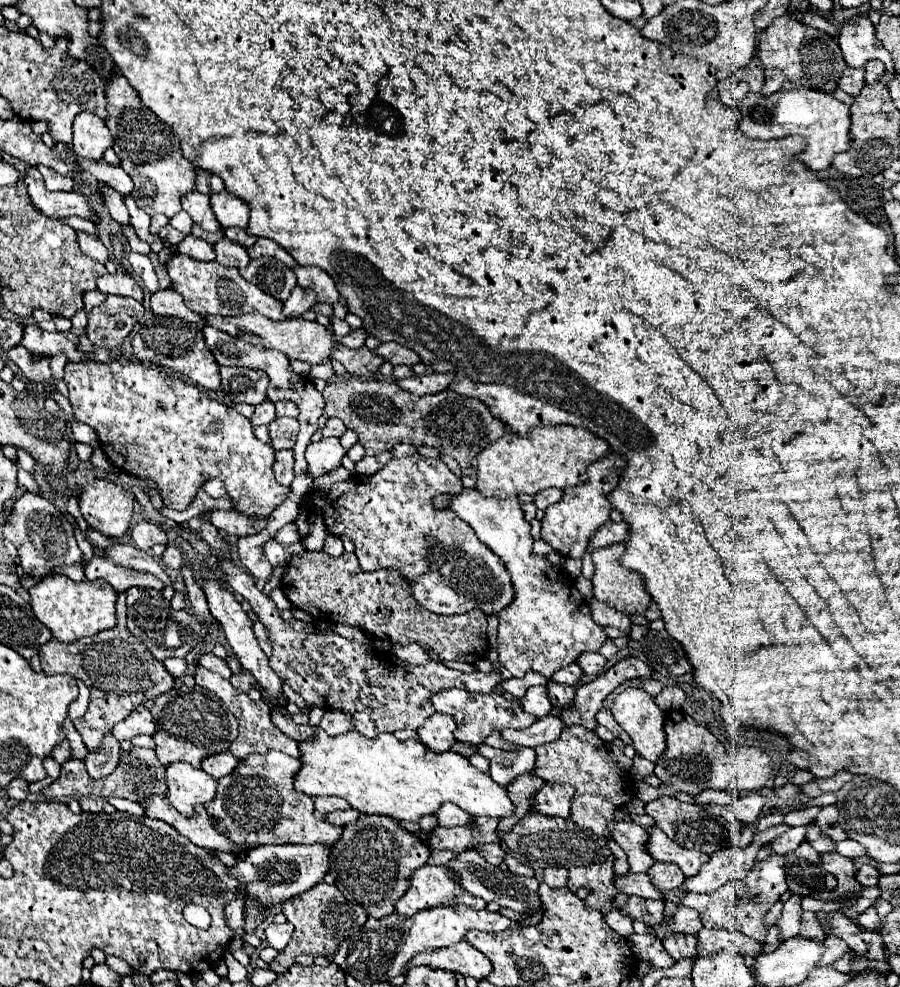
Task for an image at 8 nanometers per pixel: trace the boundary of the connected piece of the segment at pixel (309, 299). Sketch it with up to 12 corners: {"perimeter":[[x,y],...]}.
{"perimeter":[[301,286],[285,300],[287,316],[301,316],[317,304],[313,292]]}

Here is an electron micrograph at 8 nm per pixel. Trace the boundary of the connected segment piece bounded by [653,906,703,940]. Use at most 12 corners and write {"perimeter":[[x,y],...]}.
{"perimeter":[[679,906],[669,924],[653,926],[663,940],[669,932],[693,934],[703,928],[697,910]]}

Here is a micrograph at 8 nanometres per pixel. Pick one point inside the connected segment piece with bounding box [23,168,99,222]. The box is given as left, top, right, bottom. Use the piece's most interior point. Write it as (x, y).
(58, 205)

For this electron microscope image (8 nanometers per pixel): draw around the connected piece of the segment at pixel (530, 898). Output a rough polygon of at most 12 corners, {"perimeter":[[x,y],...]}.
{"perimeter":[[469,848],[447,862],[461,886],[503,908],[537,912],[539,882],[489,866]]}

